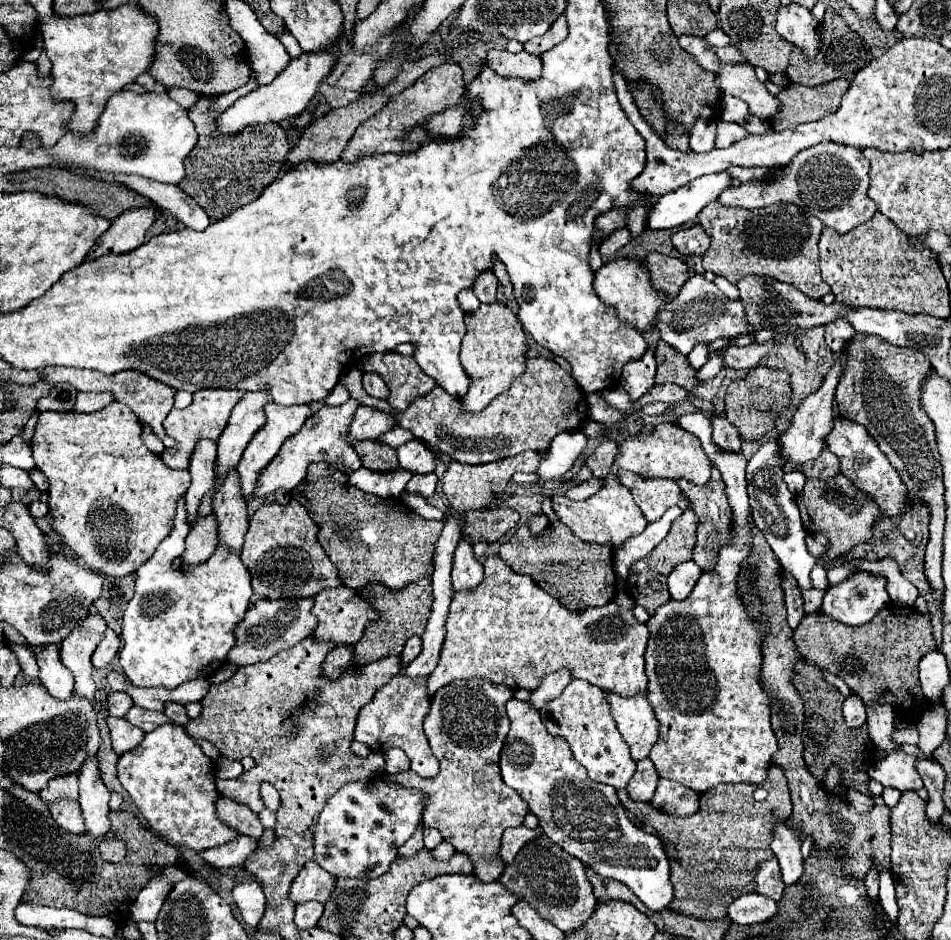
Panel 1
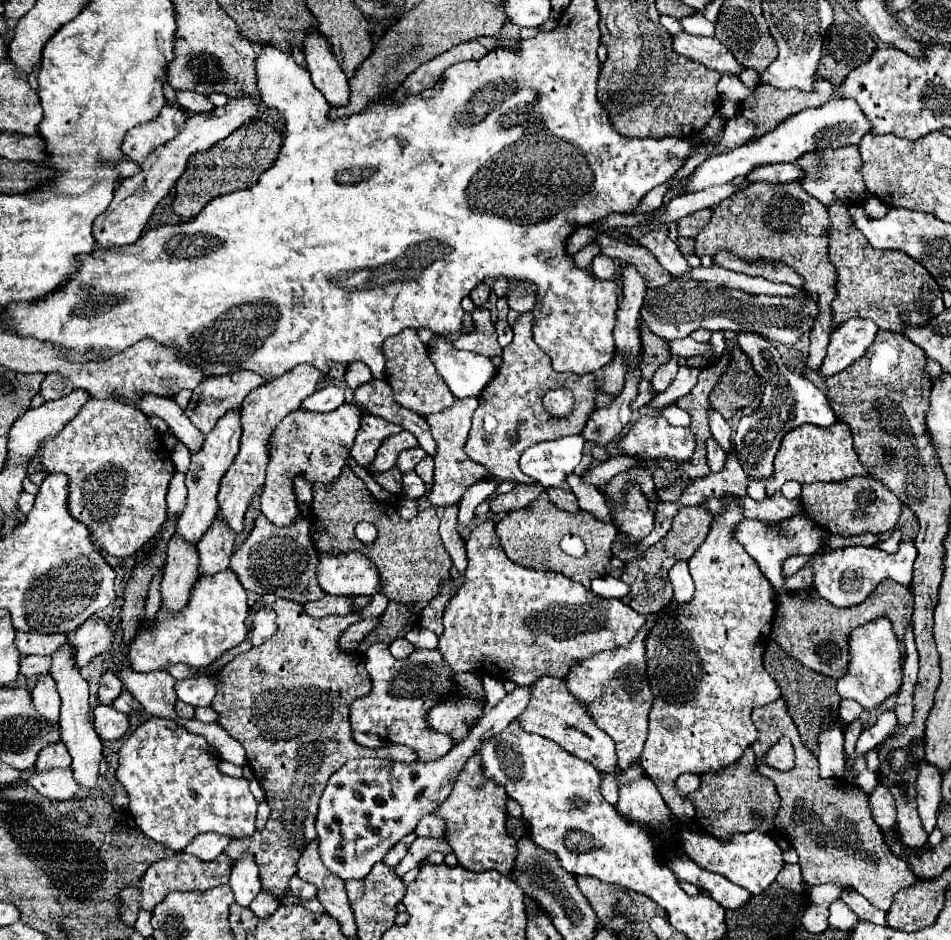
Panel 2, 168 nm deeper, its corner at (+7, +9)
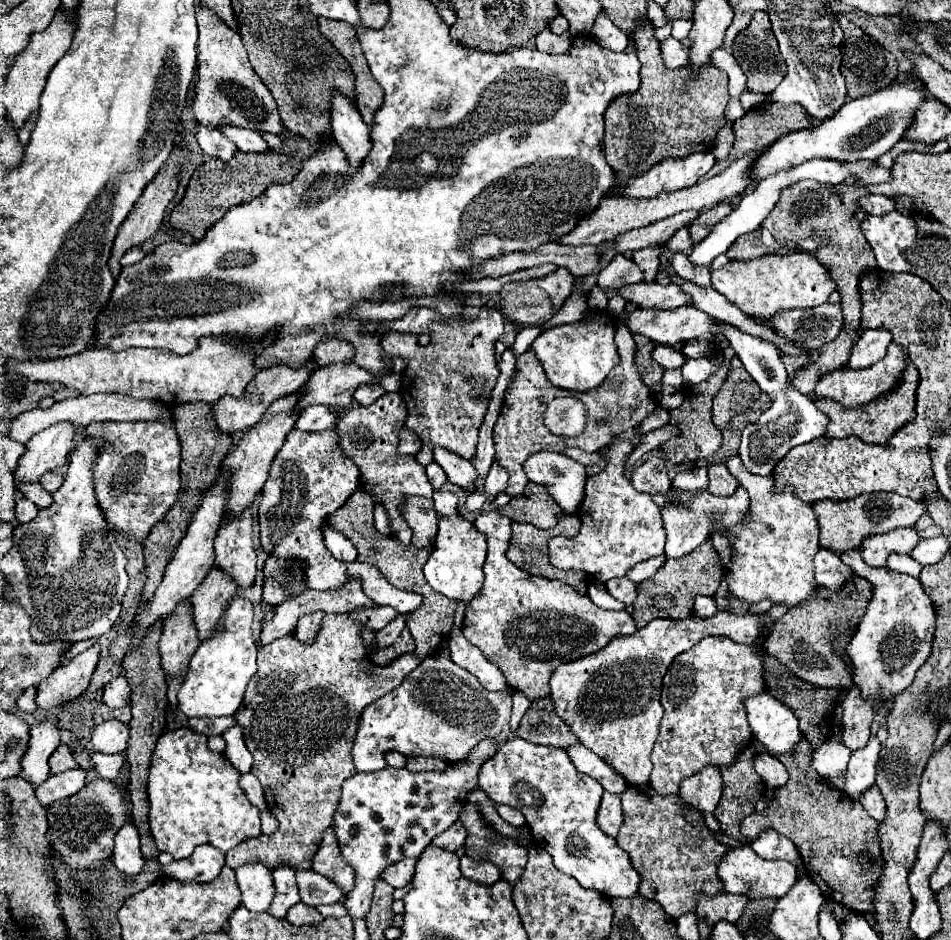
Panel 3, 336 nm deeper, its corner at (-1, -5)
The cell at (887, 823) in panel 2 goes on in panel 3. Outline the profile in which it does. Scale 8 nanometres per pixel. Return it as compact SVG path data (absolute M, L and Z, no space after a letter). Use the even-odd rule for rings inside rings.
M877 786L869 788L865 794L861 794L859 802L865 806L865 810L869 812L869 816L873 816L875 820L885 820L885 802L883 802L883 796L879 792Z

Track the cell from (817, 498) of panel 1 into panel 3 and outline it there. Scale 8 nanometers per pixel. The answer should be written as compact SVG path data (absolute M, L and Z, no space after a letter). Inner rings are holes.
M877 492L877 494L861 494L855 500L823 500L813 504L813 512L819 522L821 538L819 544L825 548L831 548L835 554L843 554L845 550L859 548L861 540L865 536L875 536L875 534L887 534L897 528L907 528L915 526L915 522L925 514L925 504L899 496L899 494L889 494L889 492Z

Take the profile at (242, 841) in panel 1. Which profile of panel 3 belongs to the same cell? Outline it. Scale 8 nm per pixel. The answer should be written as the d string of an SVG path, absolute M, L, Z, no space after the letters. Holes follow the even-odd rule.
M197 846L195 852L185 858L161 866L165 876L183 880L183 882L211 882L219 876L225 864L225 854L213 846Z

